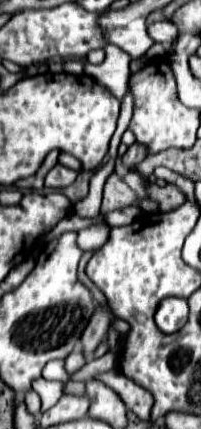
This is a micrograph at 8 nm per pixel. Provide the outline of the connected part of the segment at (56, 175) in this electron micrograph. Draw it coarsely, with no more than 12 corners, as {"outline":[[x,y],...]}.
{"outline":[[57,164],[45,178],[47,188],[71,186],[75,170]]}

